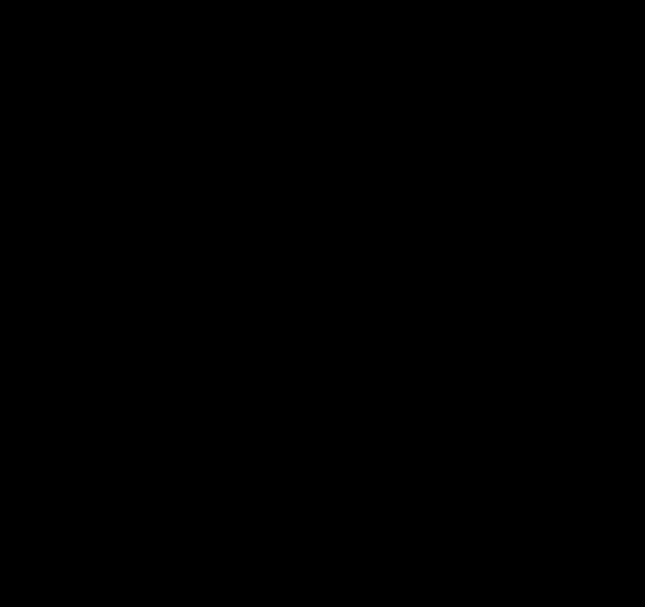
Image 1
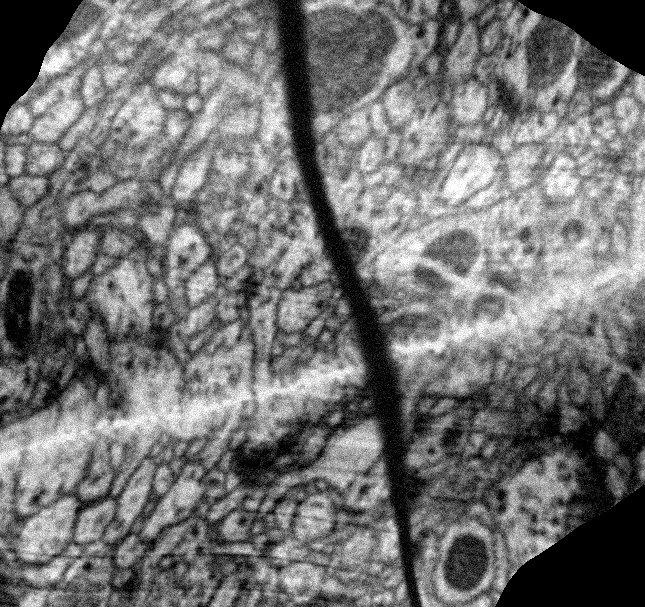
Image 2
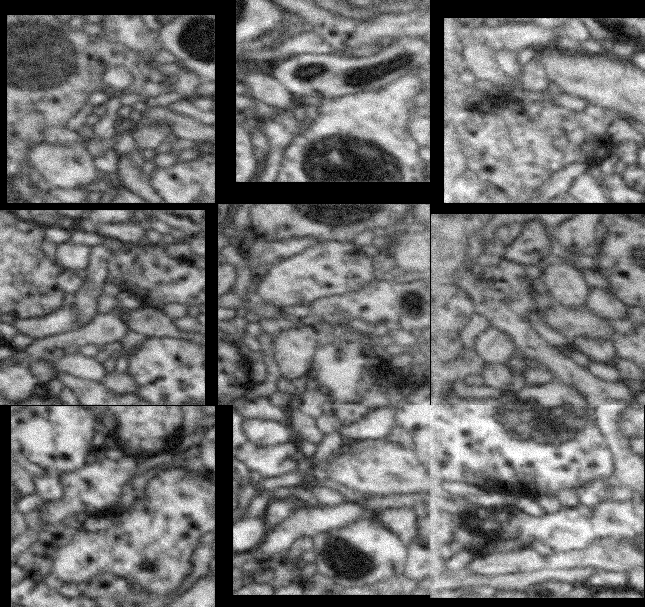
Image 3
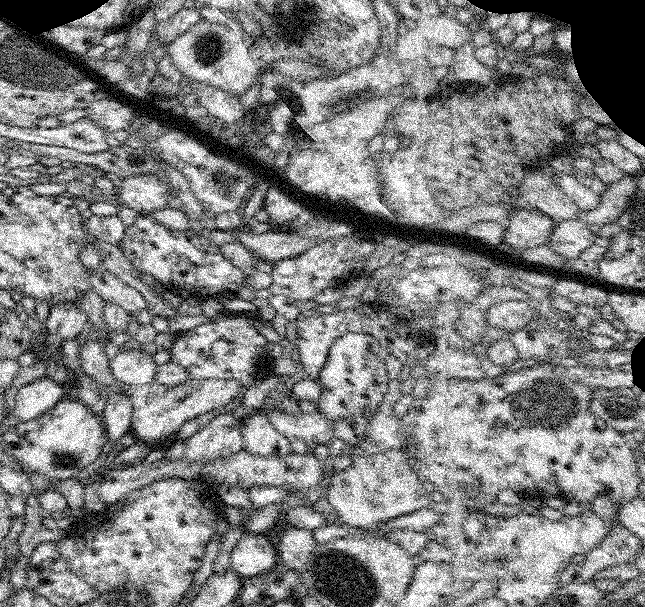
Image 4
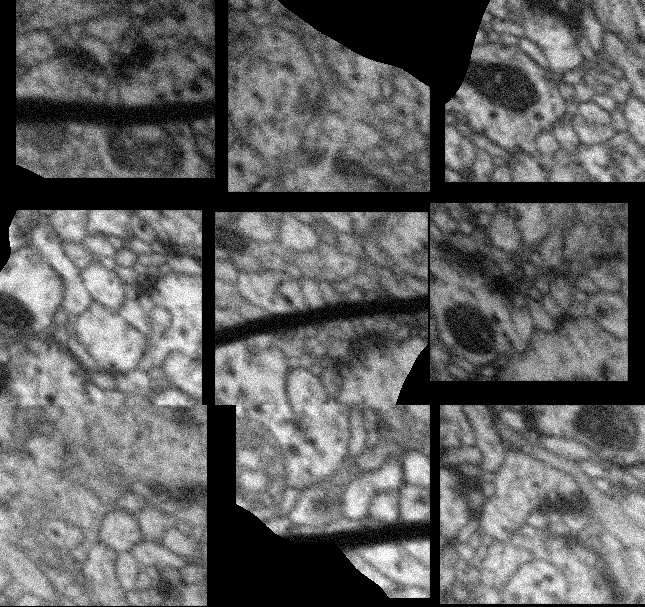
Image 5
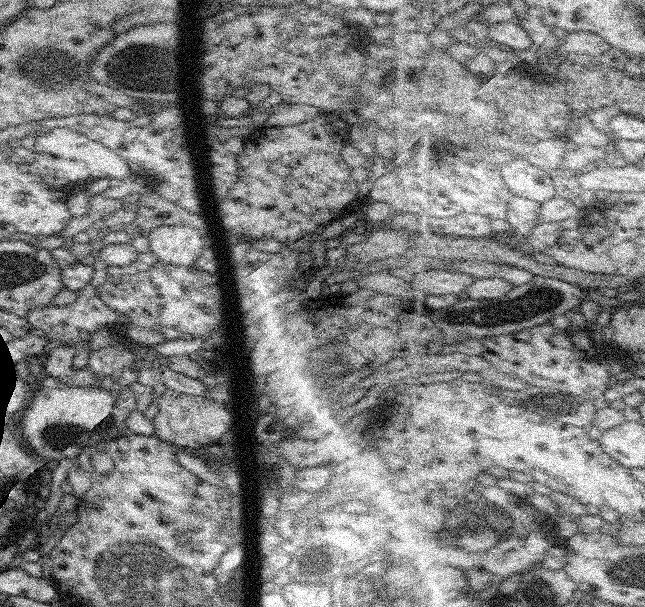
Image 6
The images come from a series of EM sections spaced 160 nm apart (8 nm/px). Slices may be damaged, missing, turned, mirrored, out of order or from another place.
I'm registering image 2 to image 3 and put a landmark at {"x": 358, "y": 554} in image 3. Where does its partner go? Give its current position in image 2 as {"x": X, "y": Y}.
{"x": 136, "y": 130}

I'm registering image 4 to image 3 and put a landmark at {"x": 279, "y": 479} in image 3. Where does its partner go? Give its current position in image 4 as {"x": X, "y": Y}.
{"x": 275, "y": 496}

